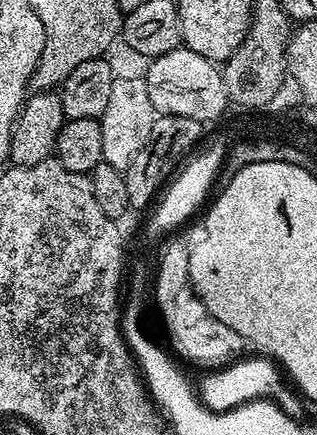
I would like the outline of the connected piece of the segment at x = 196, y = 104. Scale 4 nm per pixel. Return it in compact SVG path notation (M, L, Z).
M183 45L151 60L145 77L150 103L159 115L184 116L191 119L205 115L209 121L219 120L224 107L225 89L214 73L212 63Z

